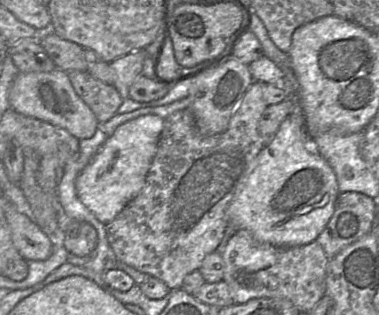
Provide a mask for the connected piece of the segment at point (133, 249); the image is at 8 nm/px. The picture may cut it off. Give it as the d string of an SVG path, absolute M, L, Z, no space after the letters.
M253 81L222 133L202 135L188 108L175 111L164 119L157 152L143 189L113 221L106 224L109 244L119 261L163 281L170 290L175 290L181 287L187 274L200 268L206 255L216 250L229 225L227 208L238 186L253 170L256 157L263 148L258 133L259 119L267 107L263 98L263 83Z

